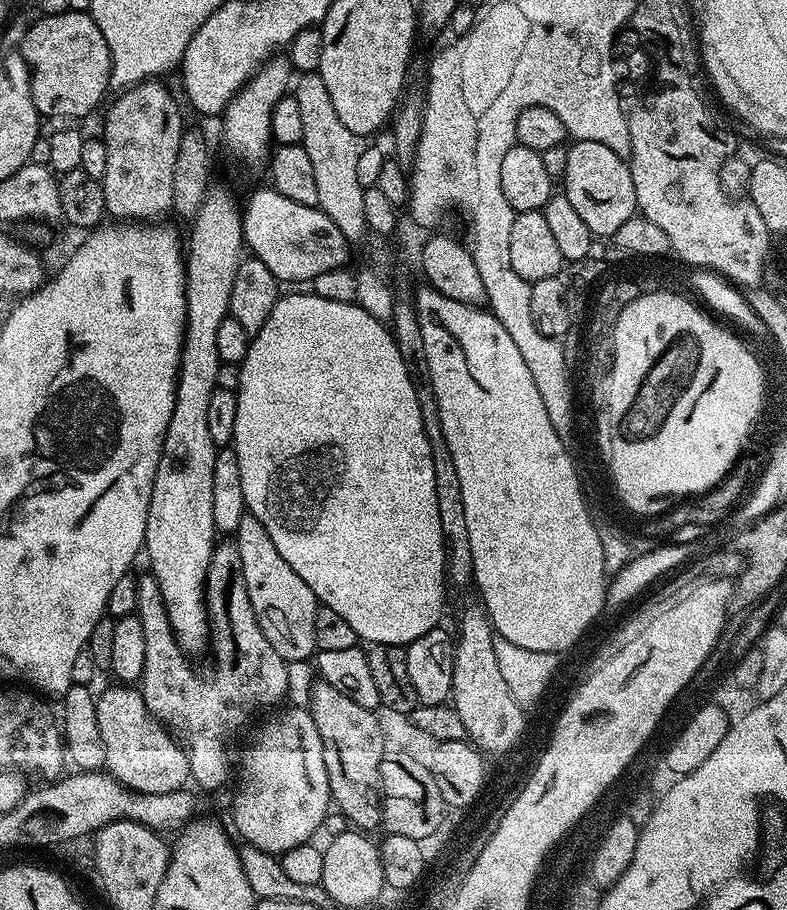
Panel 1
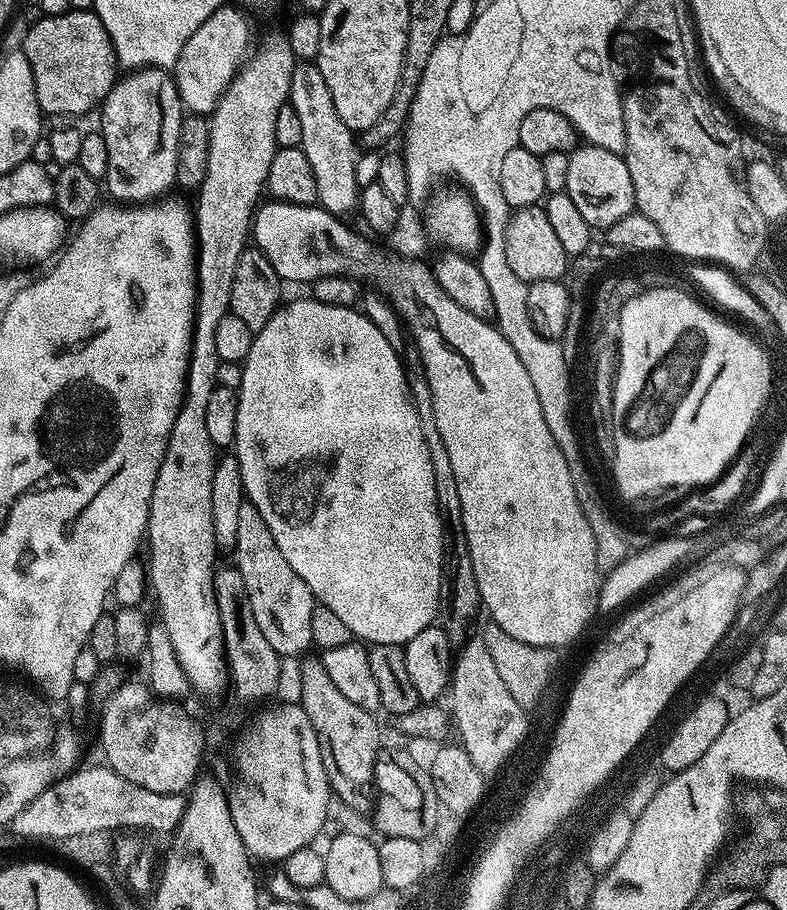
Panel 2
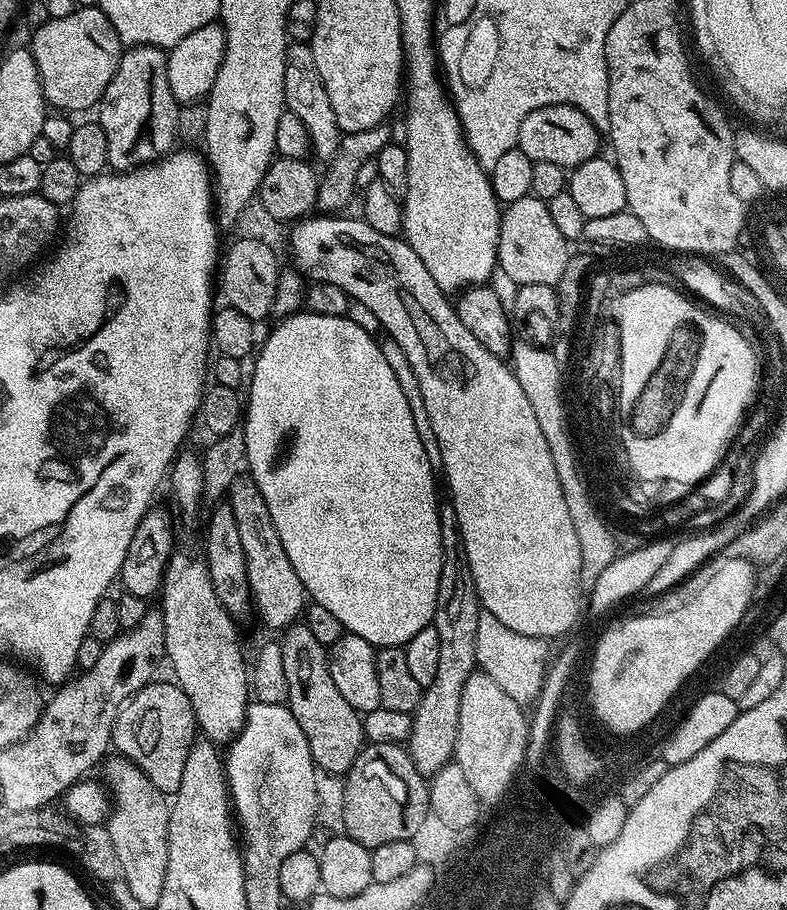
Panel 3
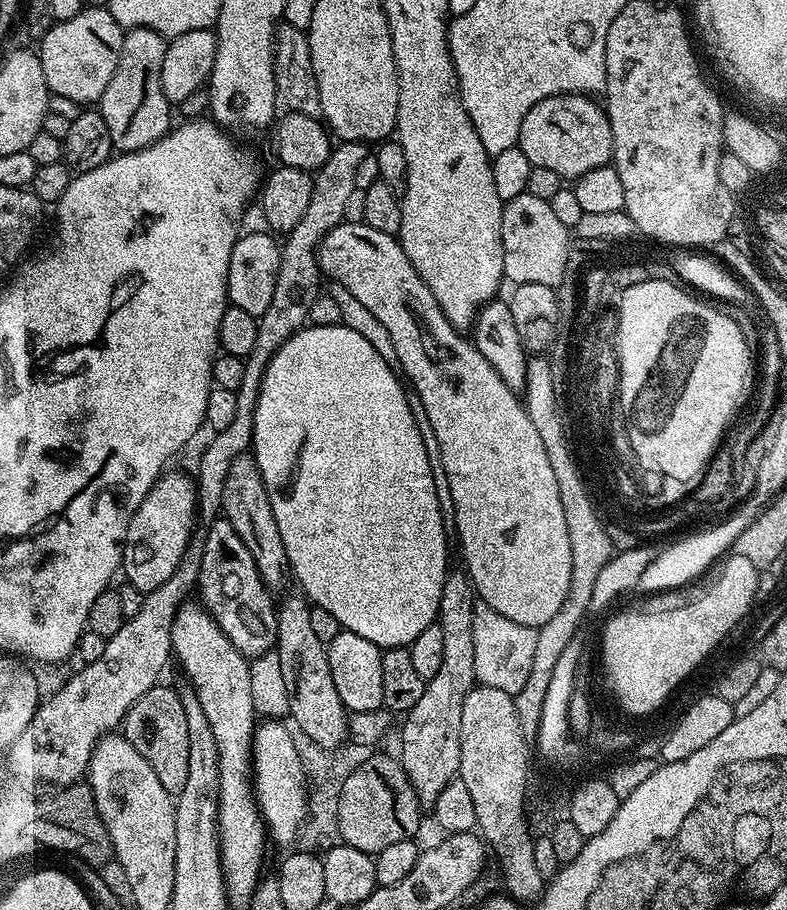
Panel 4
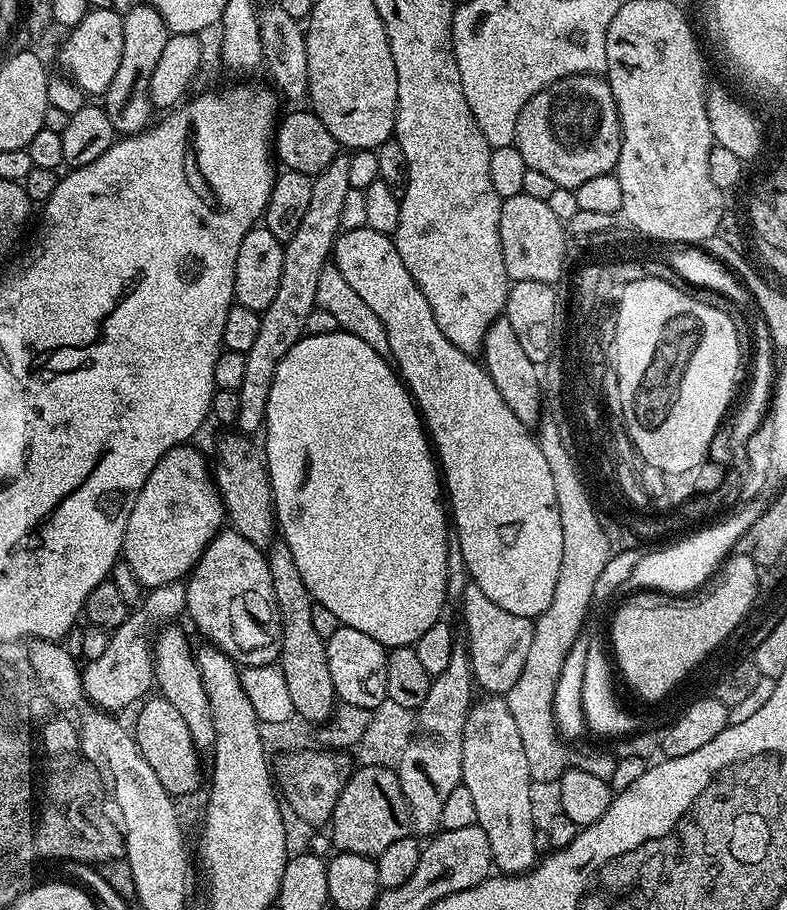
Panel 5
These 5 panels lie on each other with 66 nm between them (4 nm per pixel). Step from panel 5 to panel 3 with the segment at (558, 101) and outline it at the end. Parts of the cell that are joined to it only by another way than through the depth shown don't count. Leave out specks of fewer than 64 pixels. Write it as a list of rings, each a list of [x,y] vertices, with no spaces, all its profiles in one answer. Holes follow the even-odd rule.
[[[555,104],[554,106],[542,106],[538,110],[526,114],[526,118],[522,118],[522,126],[518,130],[516,143],[520,151],[526,153],[533,161],[555,162],[557,166],[571,170],[577,168],[582,162],[593,160],[598,155],[601,151],[600,136],[602,136],[601,129],[596,128],[594,122],[590,122],[590,118],[586,118],[586,114],[582,114],[582,110],[569,104]]]

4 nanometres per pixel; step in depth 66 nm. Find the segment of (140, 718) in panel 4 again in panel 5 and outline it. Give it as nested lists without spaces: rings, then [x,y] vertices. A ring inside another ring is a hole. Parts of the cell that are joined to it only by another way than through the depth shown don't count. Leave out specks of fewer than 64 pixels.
[[[159,694],[145,699],[139,708],[140,713],[136,716],[134,735],[142,758],[150,764],[171,797],[190,795],[200,784],[202,756],[192,745],[190,730],[186,730],[186,722],[182,714],[178,714],[178,710],[174,710],[174,706],[170,706],[170,702],[166,702],[166,698]]]

